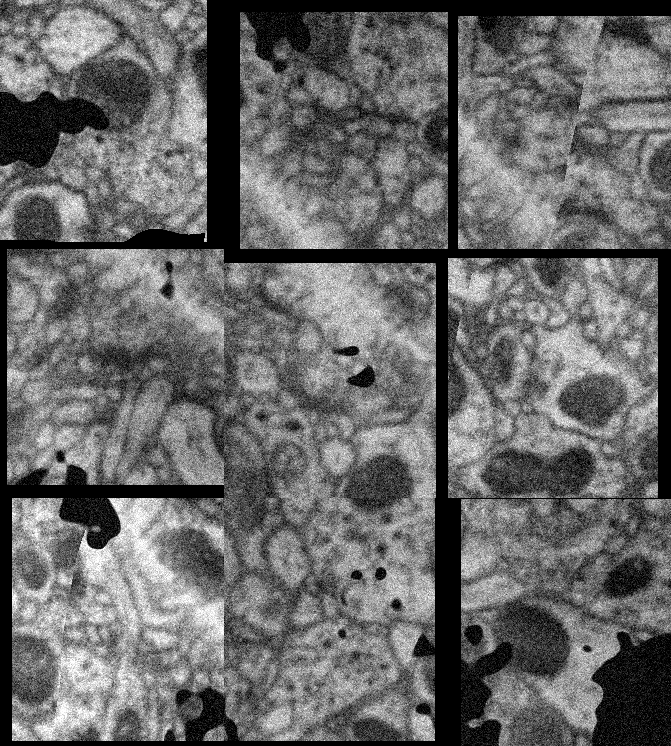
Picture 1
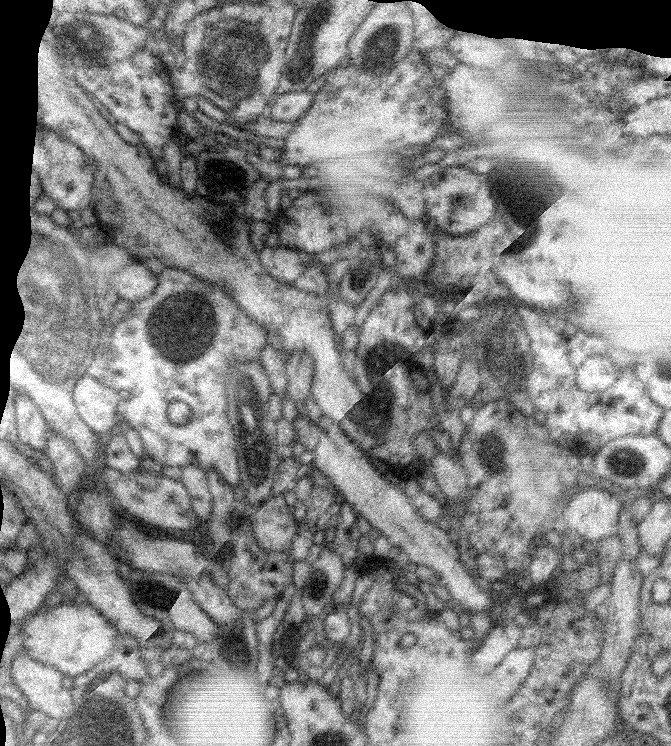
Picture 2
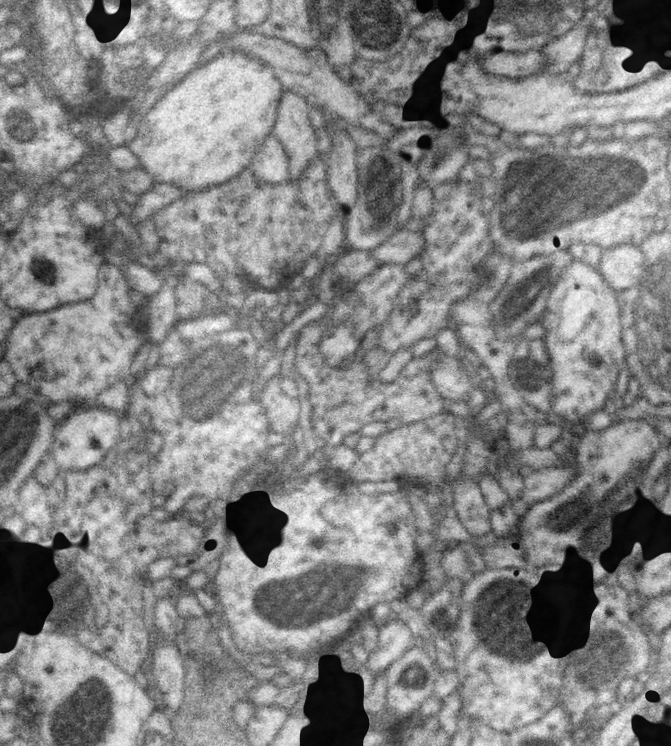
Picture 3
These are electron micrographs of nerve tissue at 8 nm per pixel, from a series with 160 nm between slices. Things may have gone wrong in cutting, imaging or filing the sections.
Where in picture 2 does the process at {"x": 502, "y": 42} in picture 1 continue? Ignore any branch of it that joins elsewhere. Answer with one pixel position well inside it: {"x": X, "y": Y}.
{"x": 321, "y": 28}

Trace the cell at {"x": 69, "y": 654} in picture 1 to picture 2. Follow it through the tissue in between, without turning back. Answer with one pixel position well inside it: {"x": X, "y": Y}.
{"x": 248, "y": 578}

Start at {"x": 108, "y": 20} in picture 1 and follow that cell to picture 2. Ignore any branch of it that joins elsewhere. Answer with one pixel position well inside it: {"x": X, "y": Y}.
{"x": 73, "y": 639}

